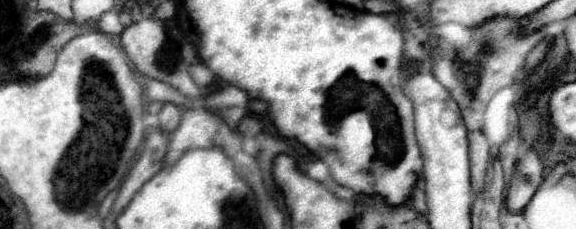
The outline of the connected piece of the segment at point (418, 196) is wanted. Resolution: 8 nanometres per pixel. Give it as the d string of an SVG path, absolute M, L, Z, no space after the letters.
M419 177L417 183L415 183L415 189L413 189L413 207L417 211L425 211L427 209L427 203L425 203L425 179Z

